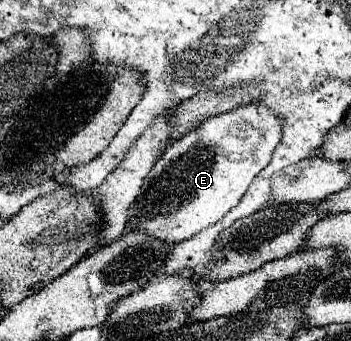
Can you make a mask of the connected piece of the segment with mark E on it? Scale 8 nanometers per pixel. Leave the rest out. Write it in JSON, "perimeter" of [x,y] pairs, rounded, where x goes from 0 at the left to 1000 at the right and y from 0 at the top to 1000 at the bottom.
{"perimeter":[[[712,299],[593,346],[558,381],[479,422],[456,469],[439,481],[439,499],[427,499],[427,510],[416,516],[416,534],[382,604],[370,604],[370,651],[359,674],[427,674],[427,686],[473,698],[473,710],[496,716],[536,704],[570,674],[632,645],[701,569],[729,510],[764,487],[781,434],[803,411],[809,358],[815,352],[803,340],[781,340],[781,328],[758,305]]]}

